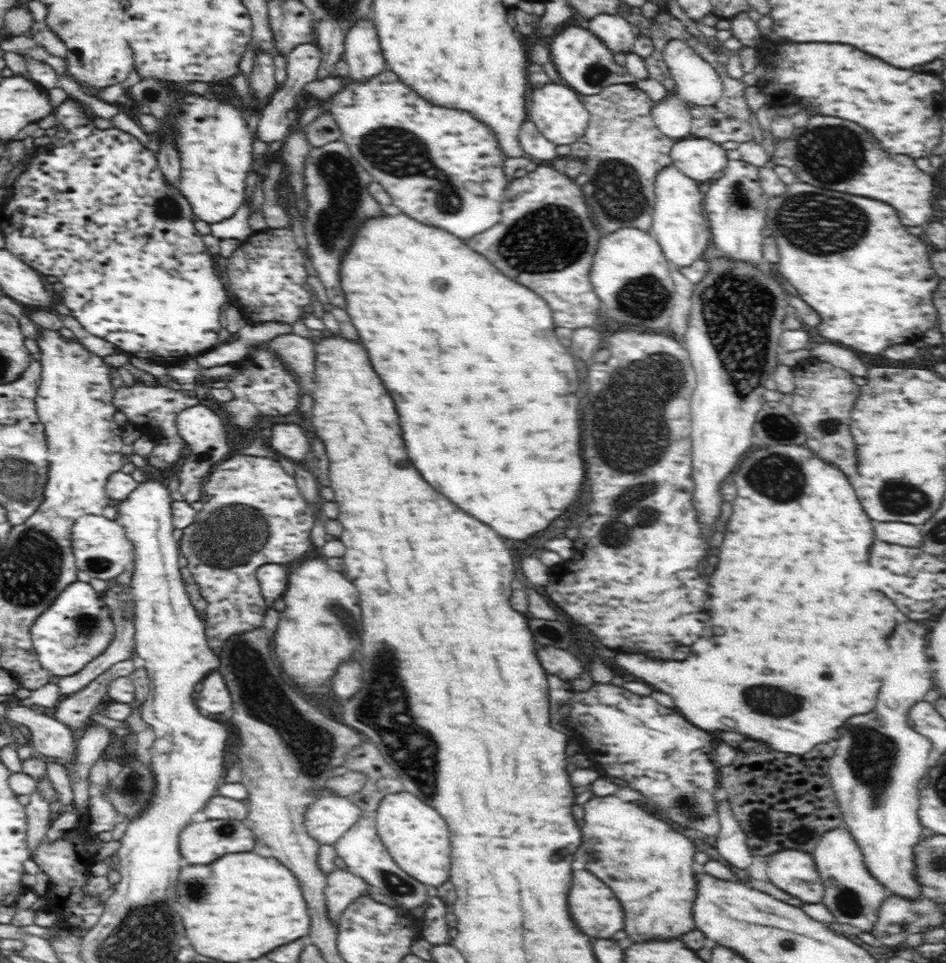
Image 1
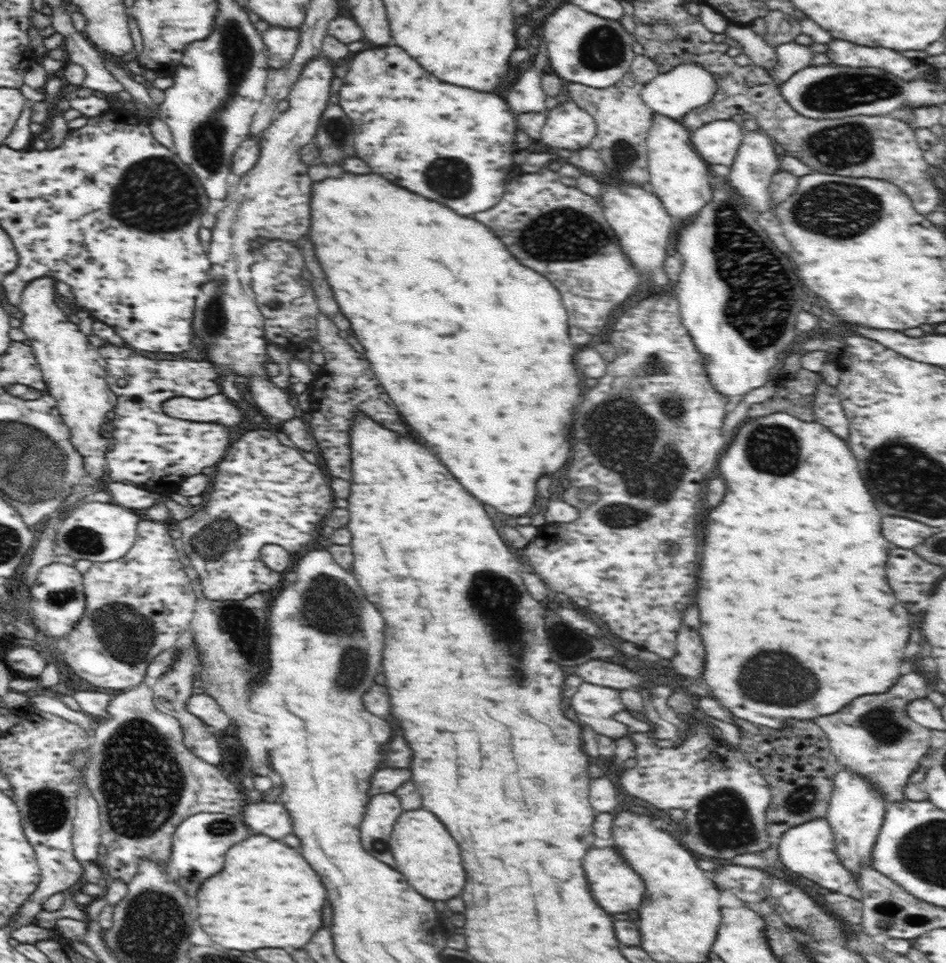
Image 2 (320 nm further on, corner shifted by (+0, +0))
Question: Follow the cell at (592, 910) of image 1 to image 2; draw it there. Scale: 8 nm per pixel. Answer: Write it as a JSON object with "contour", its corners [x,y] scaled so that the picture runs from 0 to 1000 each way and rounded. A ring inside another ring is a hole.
{"contour":[[[649,879],[626,880],[626,883],[622,883],[619,891],[617,891],[617,903],[619,903],[622,916],[624,916],[626,930],[643,949],[653,949],[677,943],[683,919]]]}

